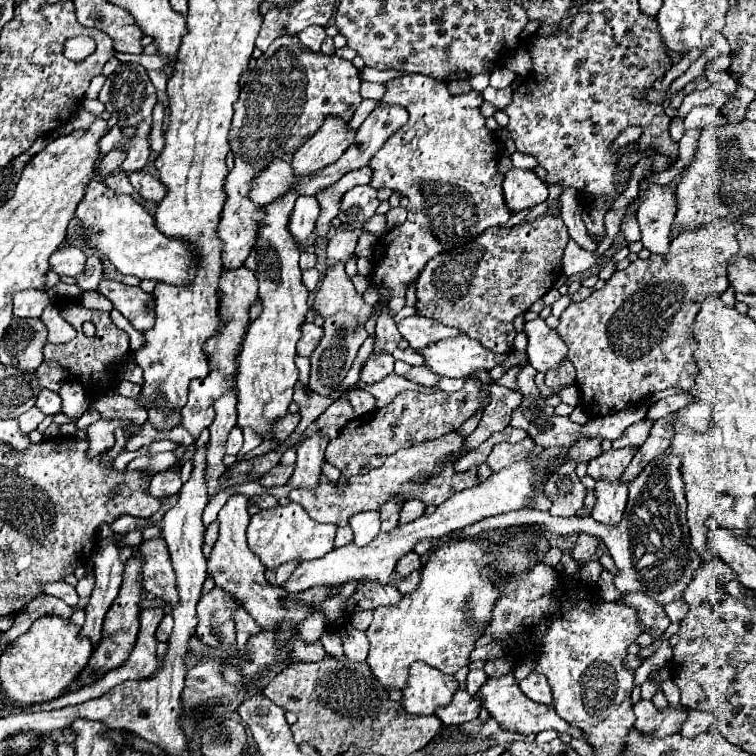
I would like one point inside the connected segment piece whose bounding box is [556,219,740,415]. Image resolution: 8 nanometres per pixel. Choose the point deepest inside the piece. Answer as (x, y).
(633, 337)

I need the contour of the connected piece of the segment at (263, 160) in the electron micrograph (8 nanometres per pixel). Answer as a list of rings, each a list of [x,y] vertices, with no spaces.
[[[282,33],[272,41],[262,57],[258,57],[258,63],[250,71],[248,83],[242,87],[236,101],[236,113],[230,129],[230,147],[236,161],[224,183],[226,203],[216,231],[224,243],[222,263],[226,269],[240,267],[258,239],[262,207],[250,201],[250,181],[266,169],[266,163],[276,159],[278,151],[294,153],[298,143],[318,131],[324,117],[336,115],[350,121],[360,101],[360,71],[352,61],[344,61],[336,55],[324,55],[320,51],[310,53],[310,49],[298,41],[298,35]]]

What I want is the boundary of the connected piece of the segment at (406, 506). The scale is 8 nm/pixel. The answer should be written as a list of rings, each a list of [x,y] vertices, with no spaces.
[[[412,499],[403,504],[402,511],[400,513],[399,524],[407,524],[416,518],[422,516],[426,506],[422,501],[417,499]]]

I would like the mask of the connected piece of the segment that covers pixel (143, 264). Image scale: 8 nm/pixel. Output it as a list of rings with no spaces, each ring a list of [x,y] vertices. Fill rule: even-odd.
[[[94,179],[86,189],[86,197],[78,205],[76,215],[86,229],[88,245],[100,249],[122,275],[136,275],[138,279],[156,279],[182,287],[194,281],[196,269],[200,265],[198,247],[192,241],[182,241],[160,233],[154,217],[130,195],[116,195],[100,179]]]

